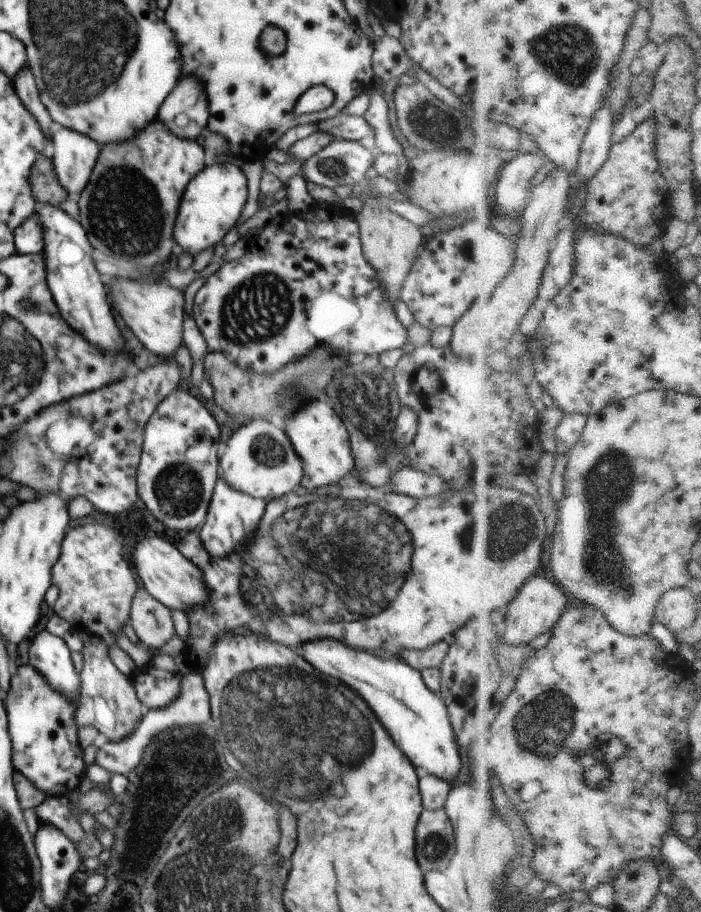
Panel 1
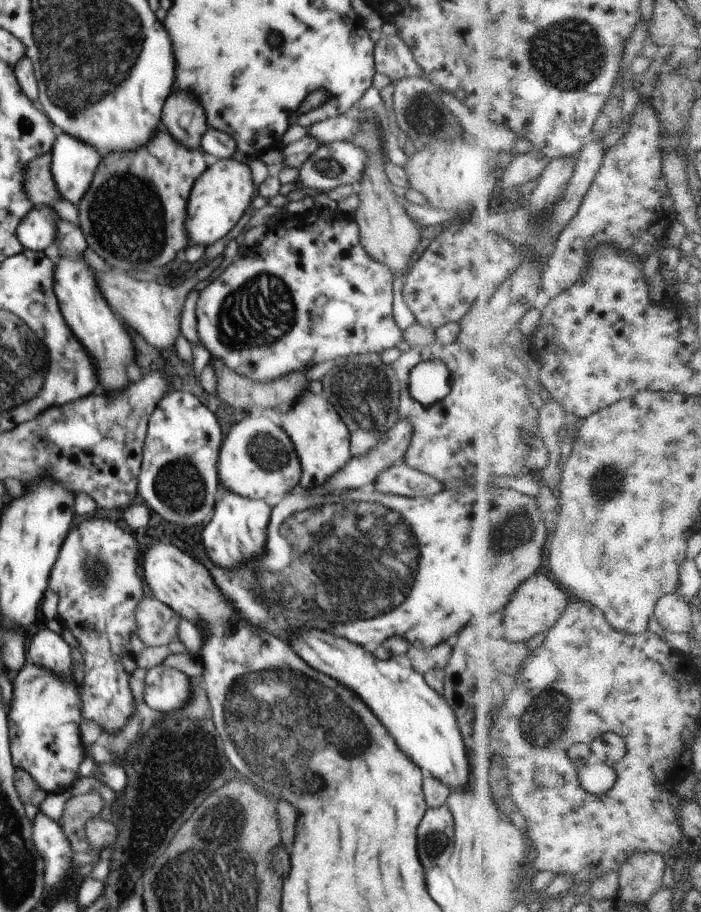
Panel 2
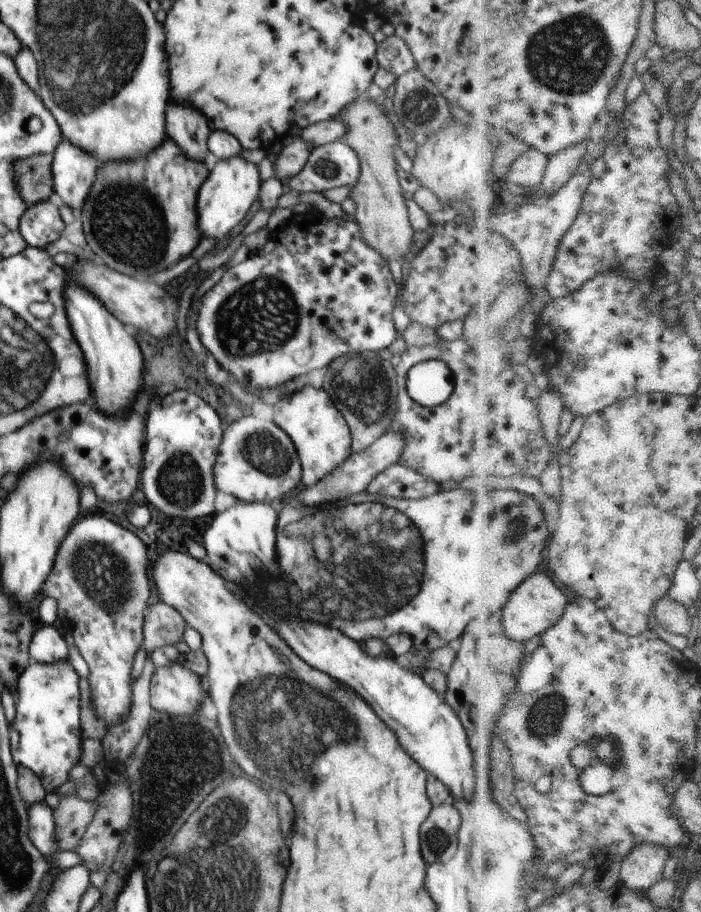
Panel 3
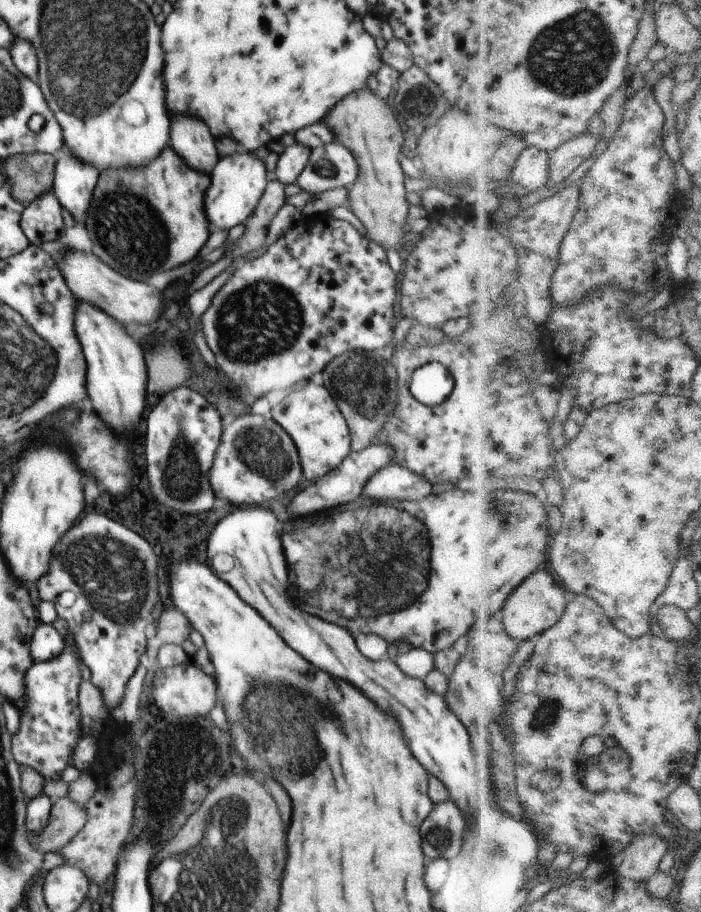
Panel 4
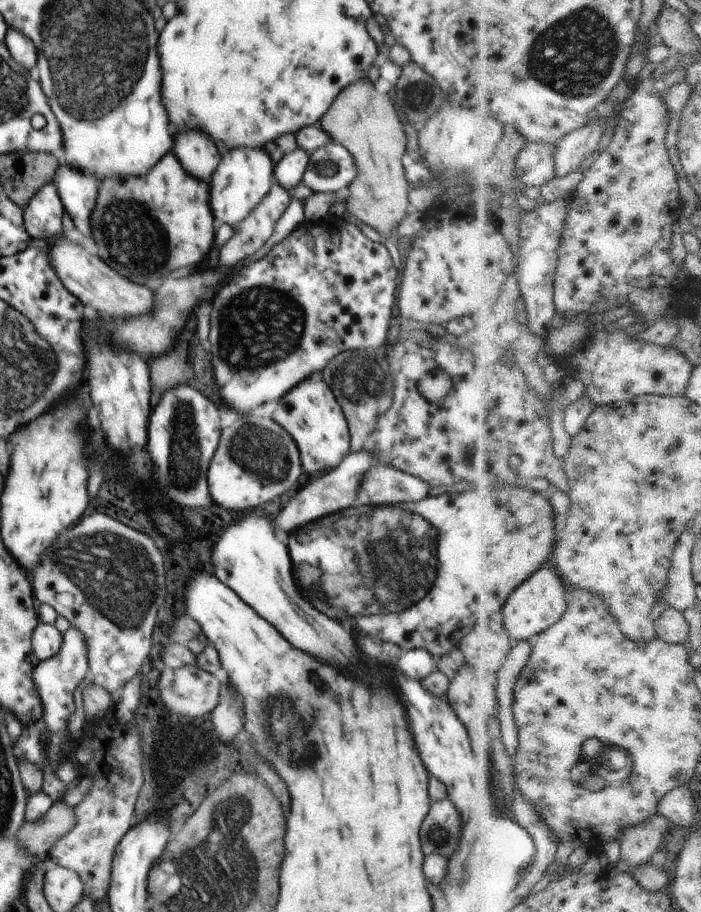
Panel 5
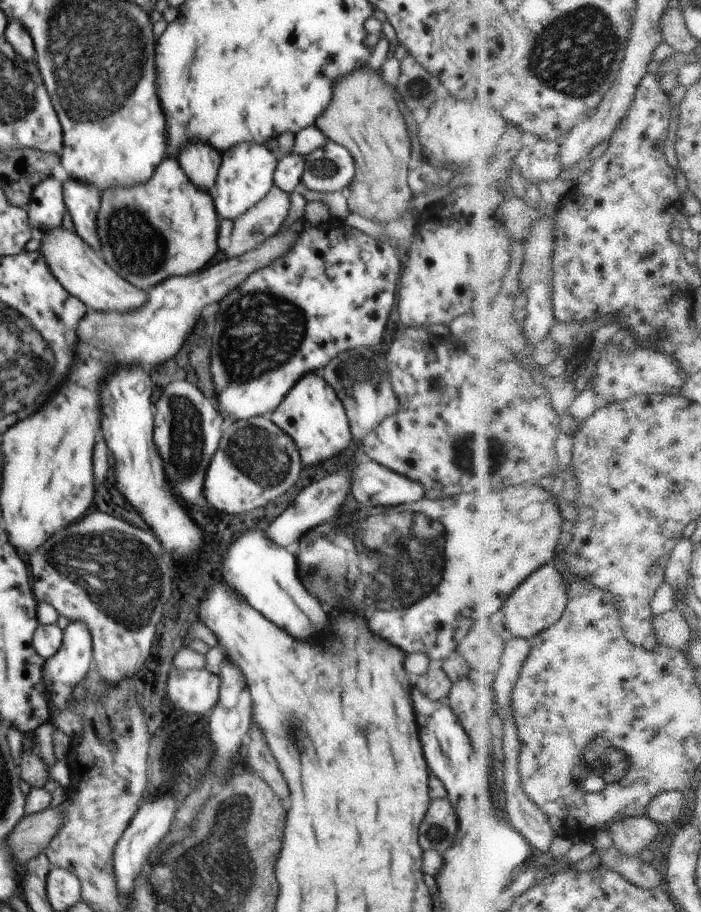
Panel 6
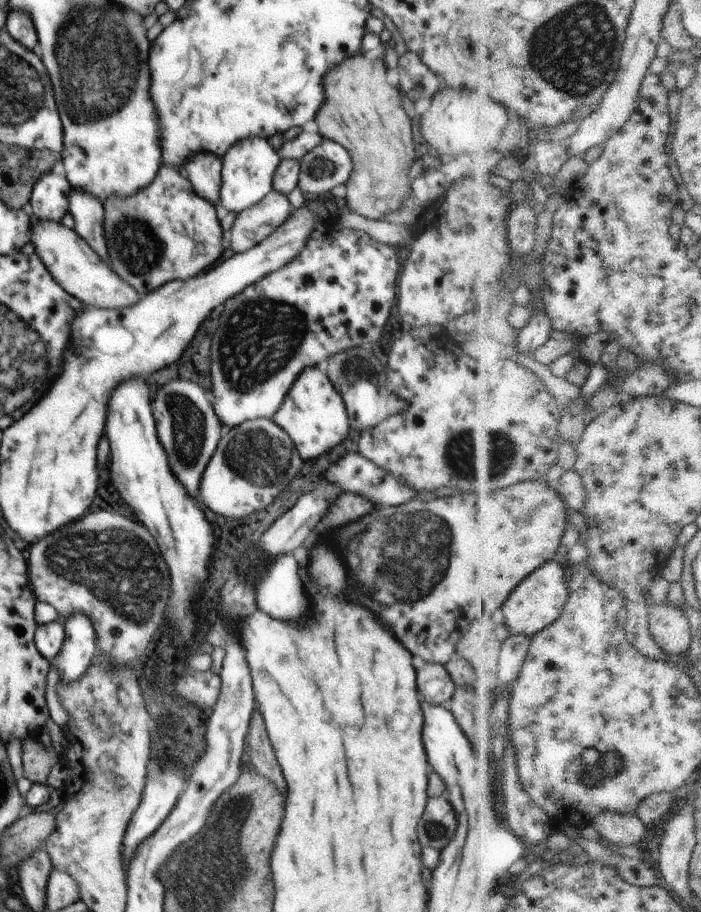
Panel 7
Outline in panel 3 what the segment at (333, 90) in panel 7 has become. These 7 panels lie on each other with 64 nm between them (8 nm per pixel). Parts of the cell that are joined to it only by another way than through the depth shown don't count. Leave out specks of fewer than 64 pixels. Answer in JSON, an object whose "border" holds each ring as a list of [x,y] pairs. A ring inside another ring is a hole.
{"border":[[[368,96],[348,104],[348,108],[338,112],[336,120],[346,124],[348,130],[343,141],[356,150],[360,160],[359,179],[351,187],[349,196],[356,202],[356,212],[353,216],[361,228],[361,235],[369,247],[380,252],[386,262],[390,258],[396,258],[405,263],[403,256],[411,247],[415,230],[410,225],[408,209],[396,173],[398,165],[395,162],[394,148],[399,147],[399,141],[394,124],[390,122],[382,103],[371,100]]]}

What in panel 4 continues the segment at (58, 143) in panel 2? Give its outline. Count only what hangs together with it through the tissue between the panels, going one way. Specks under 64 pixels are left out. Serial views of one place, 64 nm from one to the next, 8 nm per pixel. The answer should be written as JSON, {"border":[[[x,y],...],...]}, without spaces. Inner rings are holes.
{"border":[[[65,147],[56,156],[58,161],[51,190],[74,220],[82,225],[85,222],[100,172],[95,166],[73,157]]]}

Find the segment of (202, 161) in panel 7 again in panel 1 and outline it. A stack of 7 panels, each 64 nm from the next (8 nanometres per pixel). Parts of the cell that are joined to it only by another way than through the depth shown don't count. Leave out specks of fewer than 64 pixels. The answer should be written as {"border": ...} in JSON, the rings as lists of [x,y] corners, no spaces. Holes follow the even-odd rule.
{"border":[[[184,78],[180,84],[177,84],[176,88],[162,103],[158,114],[158,120],[171,133],[191,141],[196,141],[201,133],[206,130],[208,117],[209,110],[205,88],[203,84],[196,82],[194,78]]]}

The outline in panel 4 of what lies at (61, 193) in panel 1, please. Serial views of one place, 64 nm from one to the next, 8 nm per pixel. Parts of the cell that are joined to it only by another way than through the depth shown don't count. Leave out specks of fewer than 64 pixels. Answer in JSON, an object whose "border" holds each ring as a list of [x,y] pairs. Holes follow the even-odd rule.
{"border":[[[52,153],[9,156],[1,168],[13,198],[26,206],[50,191],[57,161],[56,154]]]}

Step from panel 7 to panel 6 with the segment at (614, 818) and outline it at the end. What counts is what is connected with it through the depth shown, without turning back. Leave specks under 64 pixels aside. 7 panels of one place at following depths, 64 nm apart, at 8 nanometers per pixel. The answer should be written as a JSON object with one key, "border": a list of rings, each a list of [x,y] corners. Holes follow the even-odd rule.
{"border":[[[648,816],[632,817],[610,823],[606,830],[614,840],[614,846],[623,853],[639,857],[660,834],[660,826]]]}

